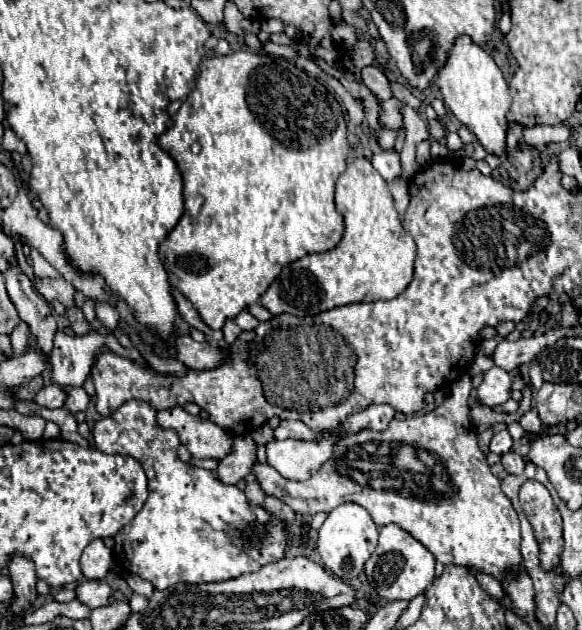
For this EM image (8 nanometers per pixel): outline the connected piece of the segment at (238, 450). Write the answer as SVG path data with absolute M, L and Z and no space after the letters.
M250 435L234 437L234 451L218 463L216 475L226 485L238 485L244 479L256 461L256 443Z

